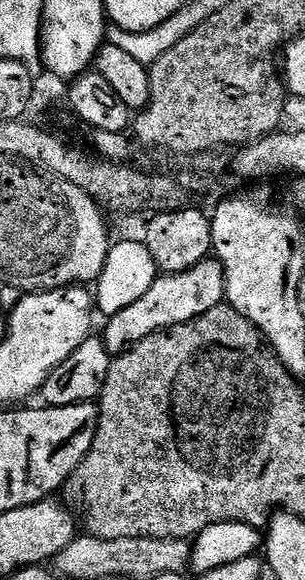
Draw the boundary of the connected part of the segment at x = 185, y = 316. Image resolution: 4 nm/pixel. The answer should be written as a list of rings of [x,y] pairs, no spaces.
[[[207,259],[184,273],[159,276],[148,291],[148,295],[136,299],[132,307],[124,307],[124,311],[120,311],[115,317],[105,322],[106,330],[101,330],[100,336],[106,345],[107,352],[111,355],[127,353],[133,345],[148,339],[148,335],[161,333],[162,330],[171,329],[177,325],[186,325],[225,301],[226,276],[222,265],[217,259]]]

